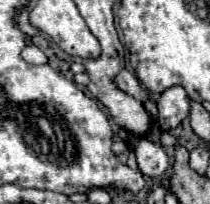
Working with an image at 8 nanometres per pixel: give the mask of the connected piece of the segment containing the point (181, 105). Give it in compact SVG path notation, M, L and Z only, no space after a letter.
M173 85L165 89L157 101L157 107L159 107L157 125L161 127L161 131L175 129L189 115L187 91L181 85Z

